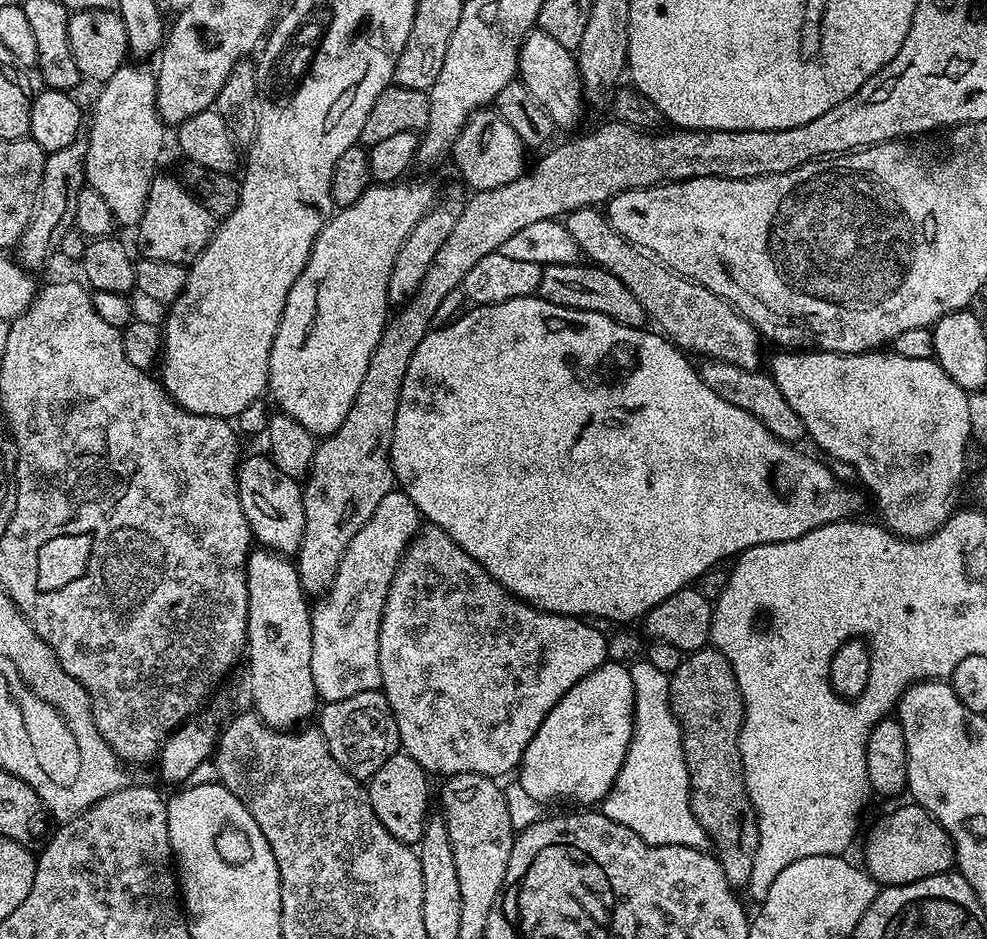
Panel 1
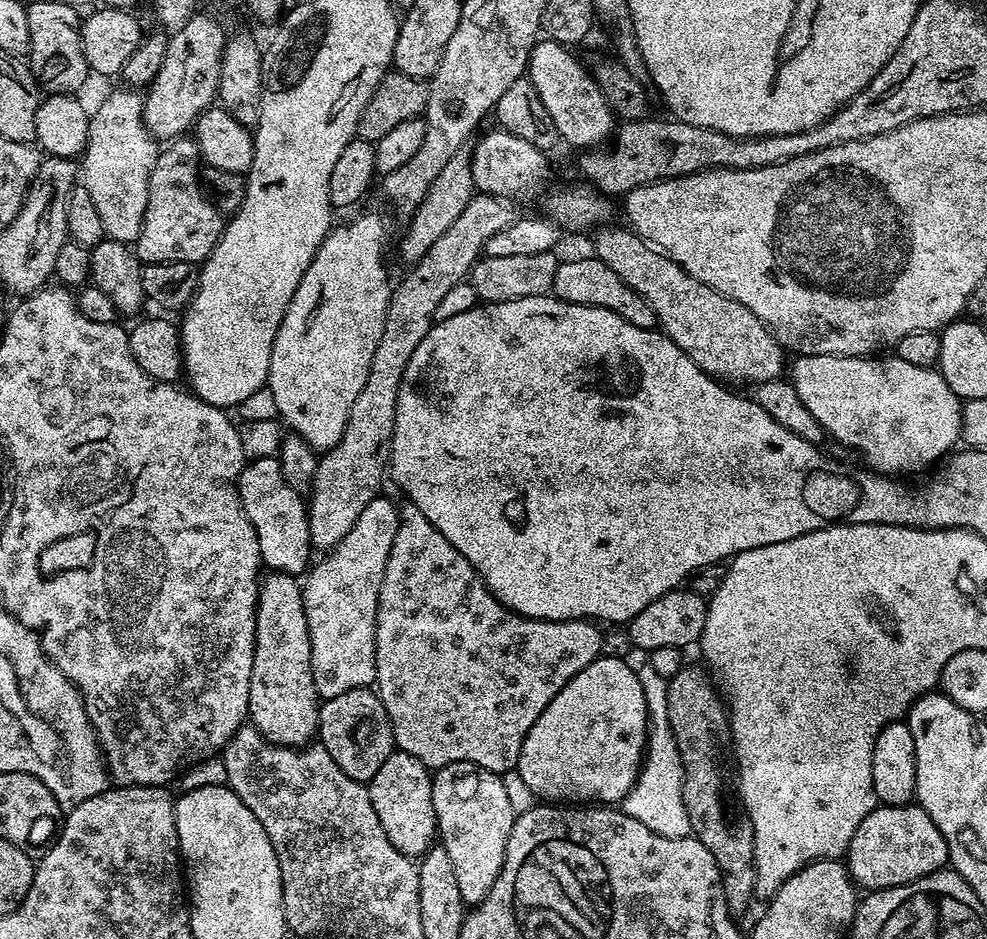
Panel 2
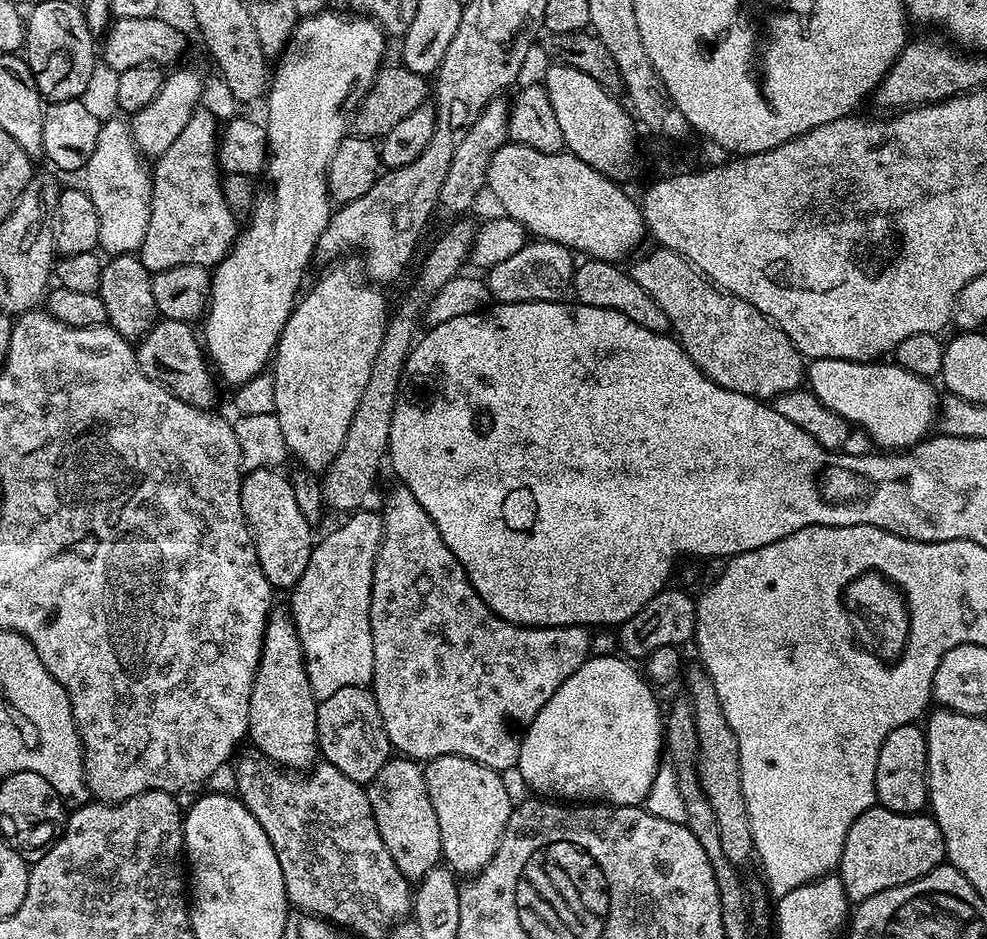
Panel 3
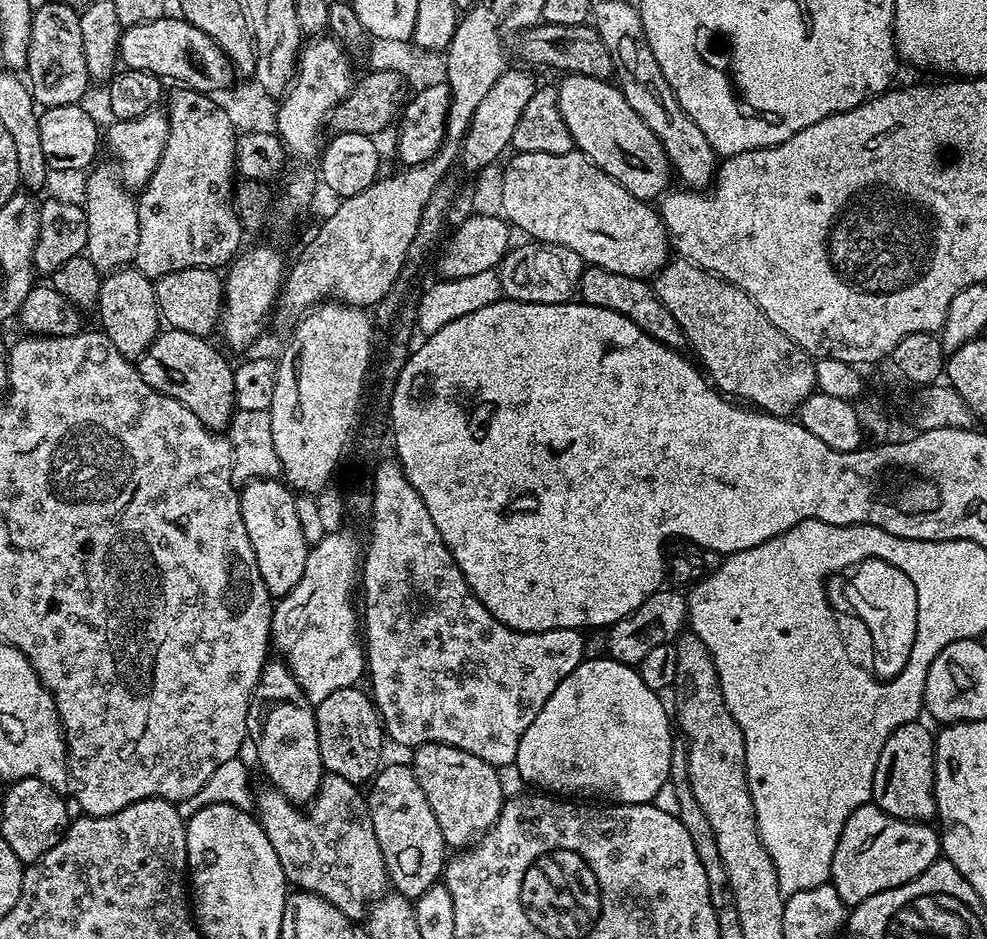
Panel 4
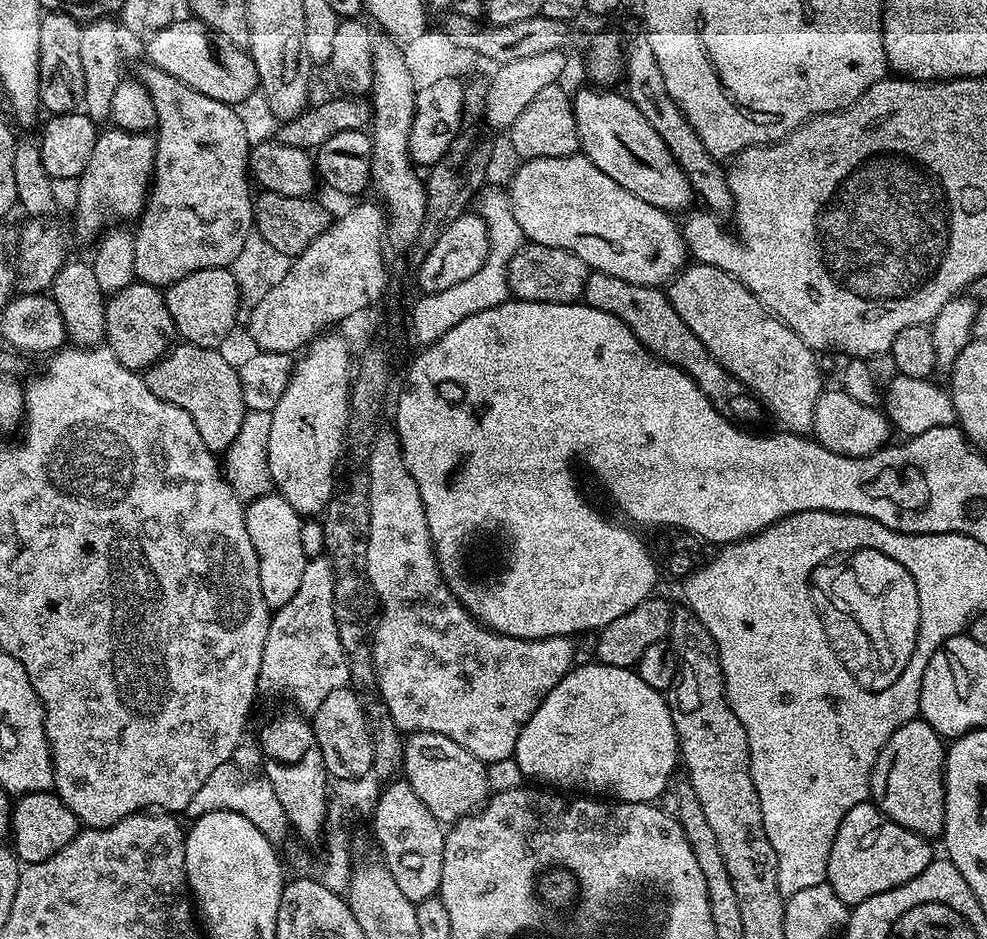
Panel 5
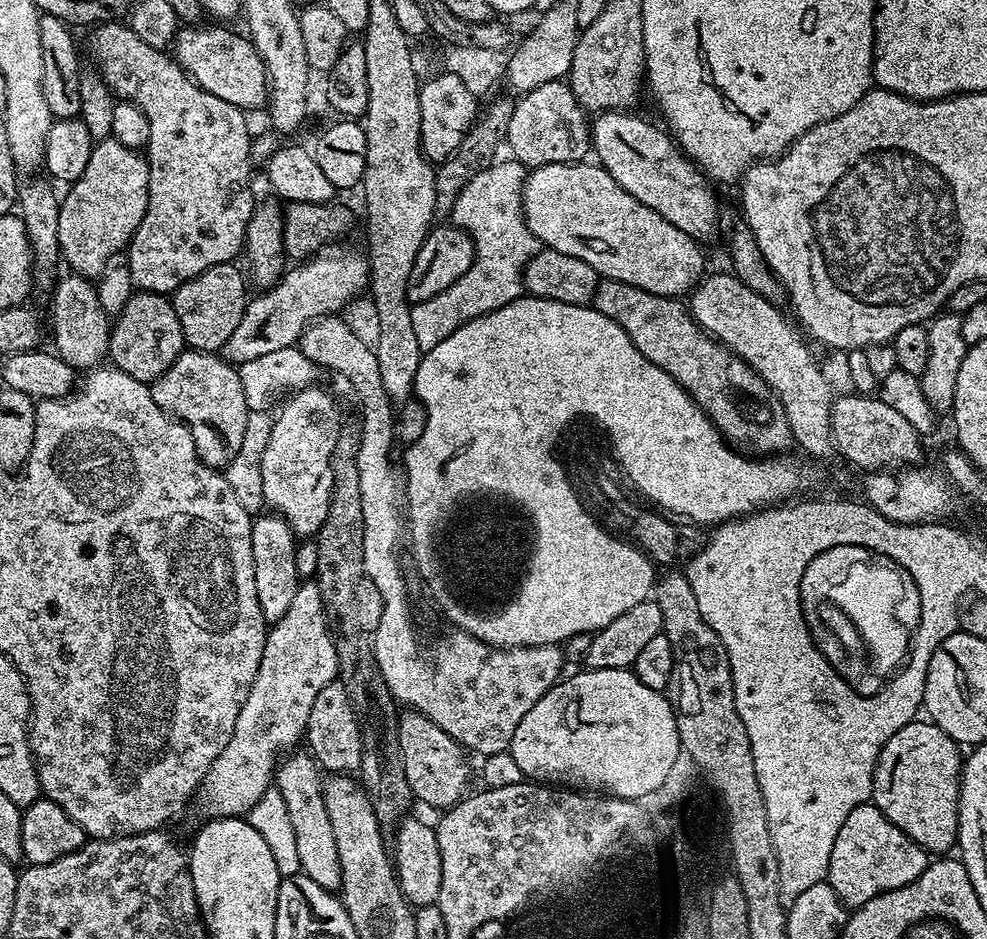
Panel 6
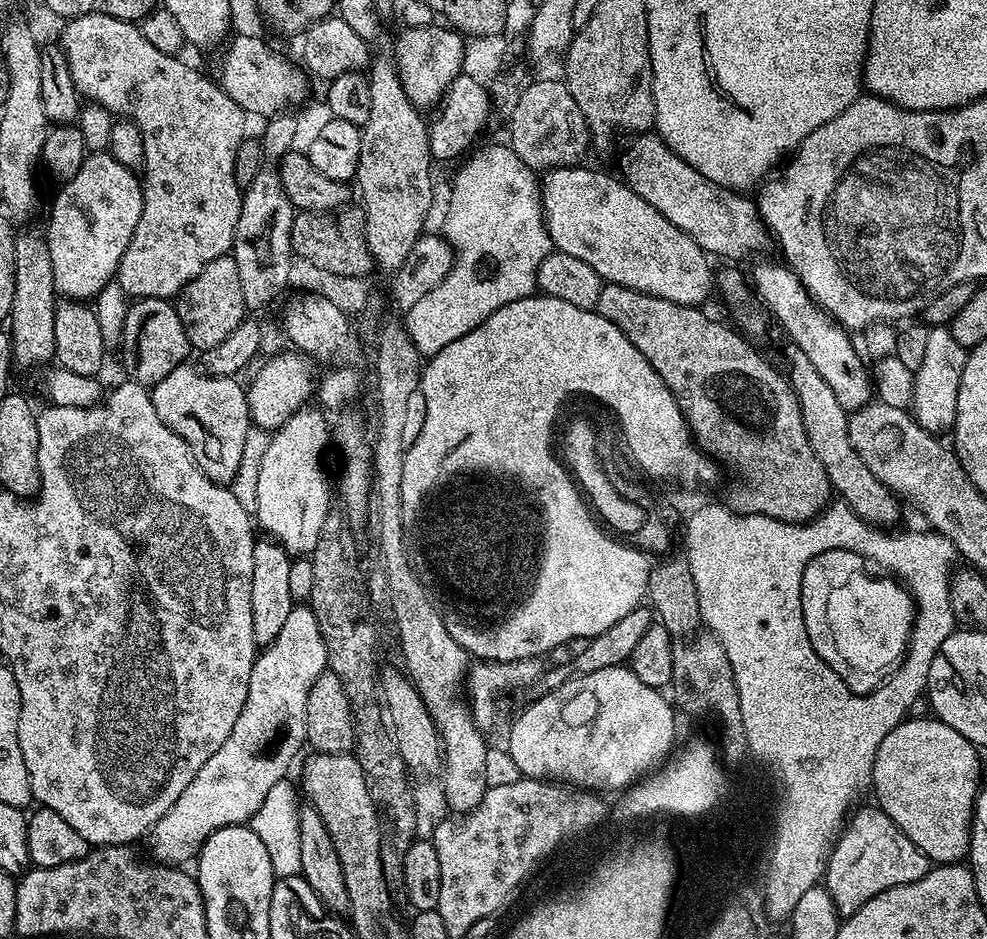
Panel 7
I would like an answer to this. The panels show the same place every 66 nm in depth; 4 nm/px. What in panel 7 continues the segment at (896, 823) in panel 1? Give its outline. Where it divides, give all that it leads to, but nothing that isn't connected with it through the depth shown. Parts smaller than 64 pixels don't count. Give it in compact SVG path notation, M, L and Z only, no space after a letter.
M871 807L864 808L861 812L851 813L852 821L850 816L847 823L843 825L842 831L835 837L826 861L826 871L822 880L841 918L855 914L862 906L866 906L866 902L870 902L870 898L882 894L882 890L918 882L918 878L925 876L930 867L928 857L922 854L922 850L918 850L918 846L914 846L914 842L910 842L910 838L906 838L906 834L902 834L900 827L887 814L881 812L879 807Z

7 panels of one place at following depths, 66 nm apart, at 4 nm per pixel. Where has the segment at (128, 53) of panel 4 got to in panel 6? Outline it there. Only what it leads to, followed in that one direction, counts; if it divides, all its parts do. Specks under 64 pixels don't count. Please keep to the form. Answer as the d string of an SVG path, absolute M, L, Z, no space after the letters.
M184 26L176 33L174 58L180 63L180 67L192 77L193 82L202 86L202 90L214 94L214 98L222 98L222 102L230 102L230 106L245 110L261 107L268 98L268 71L251 39L247 35L239 36L238 33L231 32L228 29L231 27L228 26L212 29L196 27L200 26Z

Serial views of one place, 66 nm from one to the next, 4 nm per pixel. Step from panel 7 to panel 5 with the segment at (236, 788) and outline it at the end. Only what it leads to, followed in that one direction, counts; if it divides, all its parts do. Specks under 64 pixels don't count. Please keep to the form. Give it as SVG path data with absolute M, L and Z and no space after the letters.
M327 555L309 559L294 598L275 609L268 622L259 691L285 692L304 714L316 712L332 691L349 687L352 679L334 614L335 585L336 569L331 559Z

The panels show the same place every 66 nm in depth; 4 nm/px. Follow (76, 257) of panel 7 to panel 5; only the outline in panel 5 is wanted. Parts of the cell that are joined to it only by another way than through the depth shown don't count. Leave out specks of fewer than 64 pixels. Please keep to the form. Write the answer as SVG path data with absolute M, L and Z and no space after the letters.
M109 127L108 132L101 131L94 142L90 162L86 170L78 177L80 189L76 192L76 232L80 236L99 237L105 231L106 216L112 214L118 222L135 221L144 211L152 183L152 170L156 167L156 138L147 132L127 132L121 128Z

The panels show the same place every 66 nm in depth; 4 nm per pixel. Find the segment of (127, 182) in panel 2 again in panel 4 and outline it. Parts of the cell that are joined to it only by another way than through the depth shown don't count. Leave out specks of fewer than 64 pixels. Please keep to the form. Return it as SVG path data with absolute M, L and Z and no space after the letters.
M96 166L87 173L88 181L84 184L82 207L88 219L88 241L84 247L90 262L101 274L115 272L118 268L127 268L135 261L138 254L138 218L137 197L125 187L115 167Z

